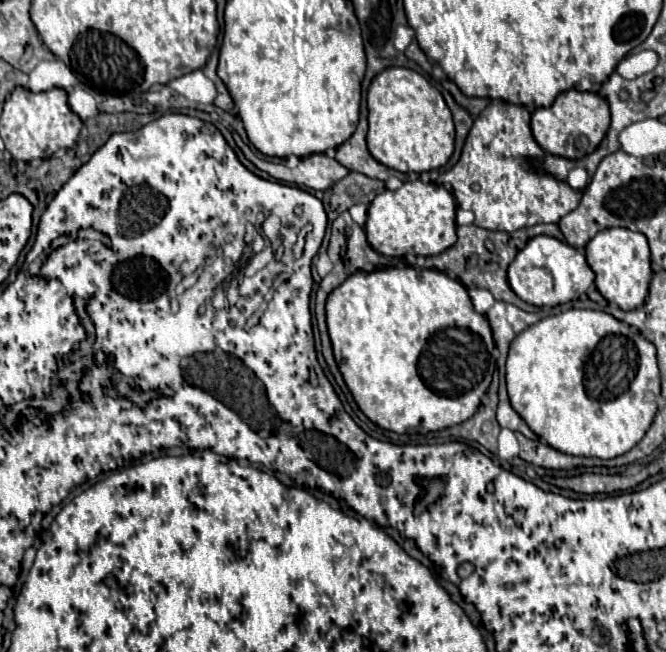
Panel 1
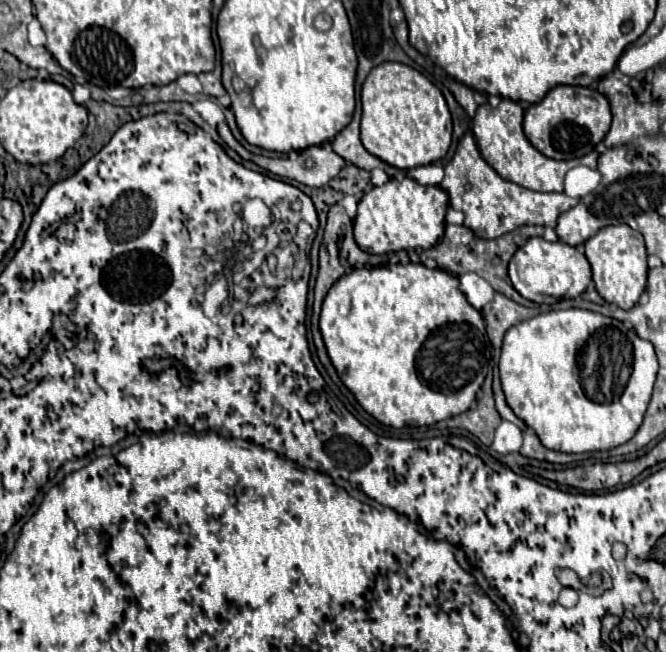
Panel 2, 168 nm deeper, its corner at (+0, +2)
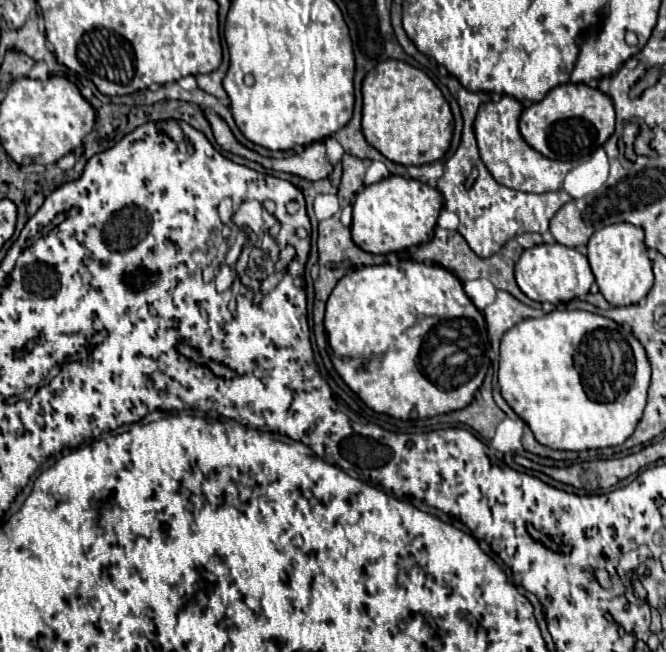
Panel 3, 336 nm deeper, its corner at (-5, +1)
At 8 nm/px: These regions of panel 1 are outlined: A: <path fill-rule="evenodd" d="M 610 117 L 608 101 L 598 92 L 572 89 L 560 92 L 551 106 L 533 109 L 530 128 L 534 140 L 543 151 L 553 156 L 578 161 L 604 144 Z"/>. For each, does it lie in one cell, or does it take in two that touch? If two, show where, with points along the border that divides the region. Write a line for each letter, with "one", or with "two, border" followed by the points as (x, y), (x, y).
A: one

